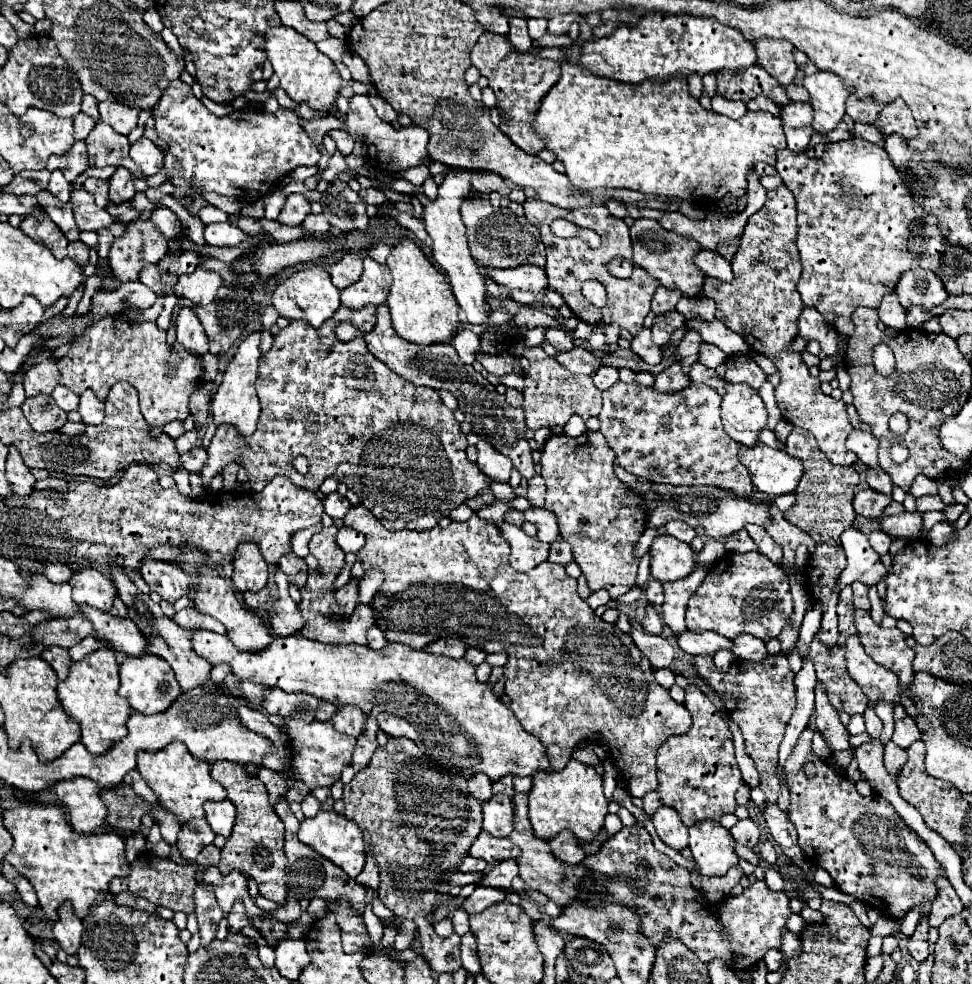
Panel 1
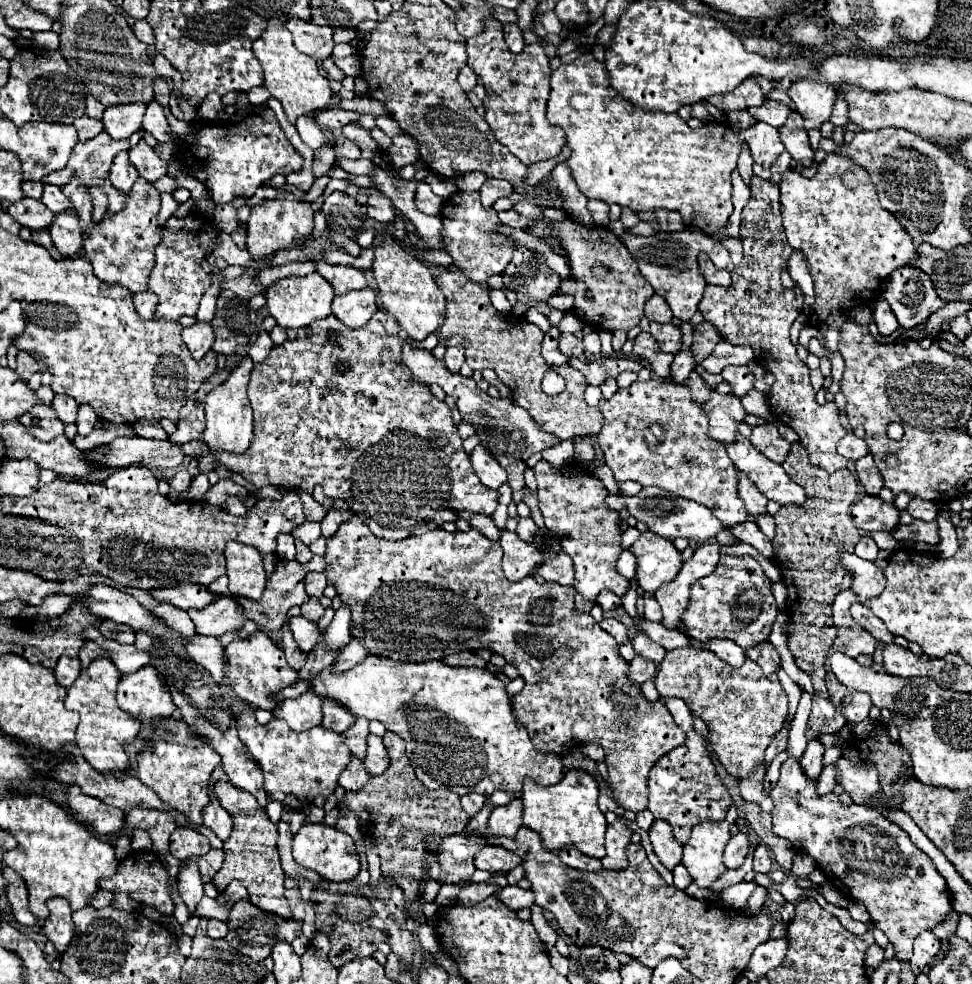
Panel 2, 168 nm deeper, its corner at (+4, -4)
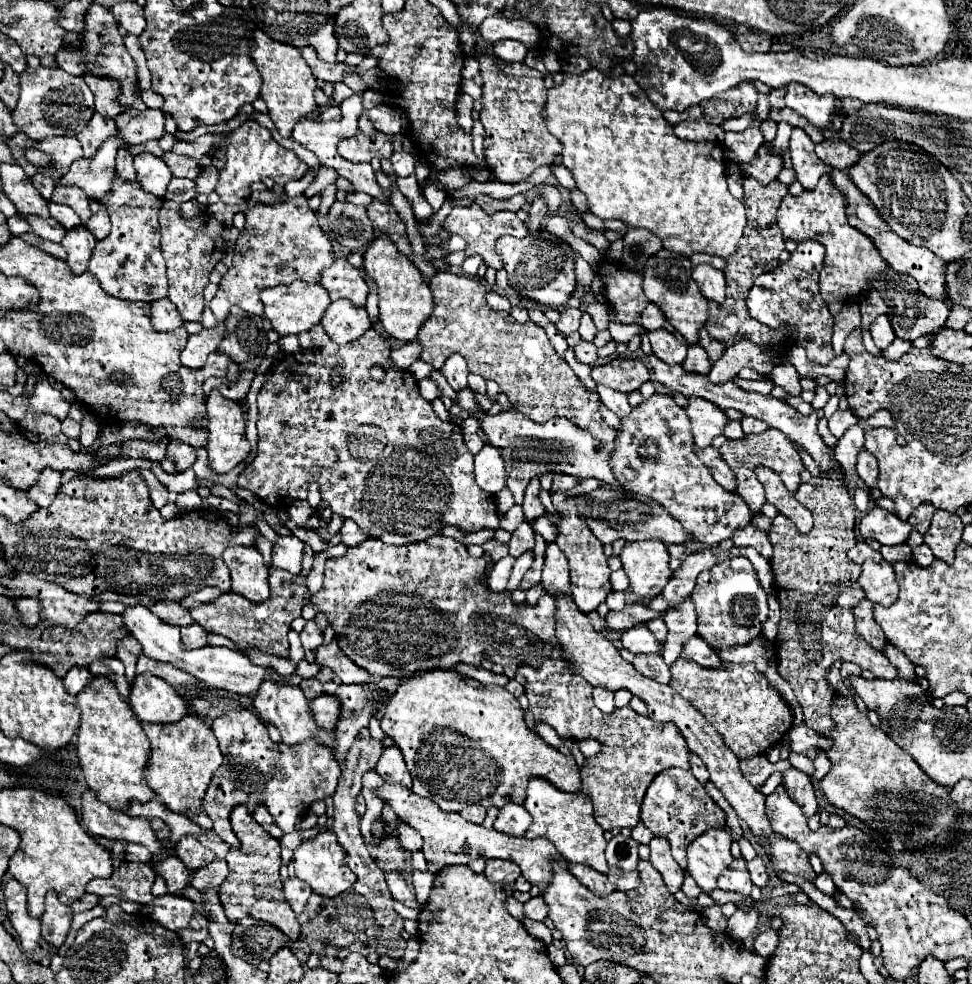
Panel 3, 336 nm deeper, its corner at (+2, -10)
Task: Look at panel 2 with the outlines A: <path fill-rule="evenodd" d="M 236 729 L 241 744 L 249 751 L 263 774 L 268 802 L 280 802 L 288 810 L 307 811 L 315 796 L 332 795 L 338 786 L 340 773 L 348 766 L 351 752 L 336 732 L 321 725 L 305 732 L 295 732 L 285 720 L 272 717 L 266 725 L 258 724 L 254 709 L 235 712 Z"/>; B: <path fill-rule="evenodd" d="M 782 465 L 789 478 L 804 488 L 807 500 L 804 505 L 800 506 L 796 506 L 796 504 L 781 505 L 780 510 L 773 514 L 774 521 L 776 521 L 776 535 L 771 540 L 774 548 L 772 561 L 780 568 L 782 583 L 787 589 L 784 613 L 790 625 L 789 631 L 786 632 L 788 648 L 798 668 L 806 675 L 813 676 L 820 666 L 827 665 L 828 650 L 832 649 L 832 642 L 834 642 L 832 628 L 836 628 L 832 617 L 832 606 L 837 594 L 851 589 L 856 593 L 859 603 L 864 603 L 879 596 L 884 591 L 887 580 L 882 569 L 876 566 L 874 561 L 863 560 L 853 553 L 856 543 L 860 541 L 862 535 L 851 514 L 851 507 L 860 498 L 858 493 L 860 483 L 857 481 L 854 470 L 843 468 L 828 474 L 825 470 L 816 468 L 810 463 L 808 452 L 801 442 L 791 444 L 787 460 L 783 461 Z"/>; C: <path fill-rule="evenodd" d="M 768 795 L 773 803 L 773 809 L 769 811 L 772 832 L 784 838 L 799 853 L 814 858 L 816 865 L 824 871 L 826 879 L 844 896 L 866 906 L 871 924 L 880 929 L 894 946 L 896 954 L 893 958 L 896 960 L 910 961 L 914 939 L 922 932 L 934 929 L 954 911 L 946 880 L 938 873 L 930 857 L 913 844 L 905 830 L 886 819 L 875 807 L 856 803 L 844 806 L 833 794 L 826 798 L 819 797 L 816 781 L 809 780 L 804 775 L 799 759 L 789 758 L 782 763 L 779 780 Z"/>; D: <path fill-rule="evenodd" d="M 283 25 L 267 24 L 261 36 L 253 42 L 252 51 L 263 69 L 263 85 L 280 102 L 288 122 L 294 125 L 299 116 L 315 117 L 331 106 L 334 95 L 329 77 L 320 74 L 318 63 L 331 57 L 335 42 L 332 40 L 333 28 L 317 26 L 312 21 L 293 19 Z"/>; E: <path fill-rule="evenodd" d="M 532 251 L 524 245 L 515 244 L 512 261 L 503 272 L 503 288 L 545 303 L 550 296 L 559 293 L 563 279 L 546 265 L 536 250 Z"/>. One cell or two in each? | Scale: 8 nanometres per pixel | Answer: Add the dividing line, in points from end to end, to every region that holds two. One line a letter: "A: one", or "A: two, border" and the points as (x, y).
A: one
B: two, border (852, 553), (844, 551), (839, 558), (840, 562), (852, 573), (851, 588)
C: one
D: two, border (283, 27), (291, 34), (293, 45), (317, 63)
E: one

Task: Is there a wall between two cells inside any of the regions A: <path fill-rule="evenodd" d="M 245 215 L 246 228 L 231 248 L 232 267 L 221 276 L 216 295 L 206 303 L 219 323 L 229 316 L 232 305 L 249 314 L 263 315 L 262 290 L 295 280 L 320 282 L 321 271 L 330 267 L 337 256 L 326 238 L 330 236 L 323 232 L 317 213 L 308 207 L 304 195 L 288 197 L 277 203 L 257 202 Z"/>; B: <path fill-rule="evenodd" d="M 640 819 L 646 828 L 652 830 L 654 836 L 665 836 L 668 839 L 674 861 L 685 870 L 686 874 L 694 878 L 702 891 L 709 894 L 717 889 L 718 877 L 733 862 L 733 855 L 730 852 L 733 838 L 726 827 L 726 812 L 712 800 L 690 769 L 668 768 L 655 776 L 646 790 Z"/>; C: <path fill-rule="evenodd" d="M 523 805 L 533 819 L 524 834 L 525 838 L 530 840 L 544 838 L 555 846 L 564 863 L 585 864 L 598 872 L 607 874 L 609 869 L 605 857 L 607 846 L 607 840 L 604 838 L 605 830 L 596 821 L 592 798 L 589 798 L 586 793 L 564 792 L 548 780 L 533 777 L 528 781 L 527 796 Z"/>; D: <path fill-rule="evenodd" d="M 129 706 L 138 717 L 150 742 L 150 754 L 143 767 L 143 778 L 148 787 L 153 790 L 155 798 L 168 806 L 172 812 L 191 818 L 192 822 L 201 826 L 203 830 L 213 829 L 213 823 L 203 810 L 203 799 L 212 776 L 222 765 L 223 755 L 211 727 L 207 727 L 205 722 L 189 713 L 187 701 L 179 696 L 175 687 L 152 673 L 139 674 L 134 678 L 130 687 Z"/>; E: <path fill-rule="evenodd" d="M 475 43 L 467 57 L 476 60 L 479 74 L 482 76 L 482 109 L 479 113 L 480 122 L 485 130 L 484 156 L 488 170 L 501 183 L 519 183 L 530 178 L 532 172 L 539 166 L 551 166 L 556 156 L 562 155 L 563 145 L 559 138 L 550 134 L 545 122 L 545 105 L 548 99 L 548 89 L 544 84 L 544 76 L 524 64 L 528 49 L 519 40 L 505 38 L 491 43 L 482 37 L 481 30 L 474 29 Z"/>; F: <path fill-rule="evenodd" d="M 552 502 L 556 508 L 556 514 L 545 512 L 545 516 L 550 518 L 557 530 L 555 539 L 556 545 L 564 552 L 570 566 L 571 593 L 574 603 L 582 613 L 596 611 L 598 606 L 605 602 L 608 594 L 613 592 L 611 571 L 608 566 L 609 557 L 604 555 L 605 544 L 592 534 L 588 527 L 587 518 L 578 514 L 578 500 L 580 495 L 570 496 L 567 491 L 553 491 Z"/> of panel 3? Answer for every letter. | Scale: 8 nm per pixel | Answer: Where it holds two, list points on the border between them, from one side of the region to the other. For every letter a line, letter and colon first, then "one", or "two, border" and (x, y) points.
A: one
B: two, border (725, 827), (711, 827), (707, 829), (686, 847), (686, 871)
C: one
D: two, border (188, 713), (173, 722), (141, 723)
E: two, border (493, 43), (493, 51), (505, 61), (523, 62)
F: one

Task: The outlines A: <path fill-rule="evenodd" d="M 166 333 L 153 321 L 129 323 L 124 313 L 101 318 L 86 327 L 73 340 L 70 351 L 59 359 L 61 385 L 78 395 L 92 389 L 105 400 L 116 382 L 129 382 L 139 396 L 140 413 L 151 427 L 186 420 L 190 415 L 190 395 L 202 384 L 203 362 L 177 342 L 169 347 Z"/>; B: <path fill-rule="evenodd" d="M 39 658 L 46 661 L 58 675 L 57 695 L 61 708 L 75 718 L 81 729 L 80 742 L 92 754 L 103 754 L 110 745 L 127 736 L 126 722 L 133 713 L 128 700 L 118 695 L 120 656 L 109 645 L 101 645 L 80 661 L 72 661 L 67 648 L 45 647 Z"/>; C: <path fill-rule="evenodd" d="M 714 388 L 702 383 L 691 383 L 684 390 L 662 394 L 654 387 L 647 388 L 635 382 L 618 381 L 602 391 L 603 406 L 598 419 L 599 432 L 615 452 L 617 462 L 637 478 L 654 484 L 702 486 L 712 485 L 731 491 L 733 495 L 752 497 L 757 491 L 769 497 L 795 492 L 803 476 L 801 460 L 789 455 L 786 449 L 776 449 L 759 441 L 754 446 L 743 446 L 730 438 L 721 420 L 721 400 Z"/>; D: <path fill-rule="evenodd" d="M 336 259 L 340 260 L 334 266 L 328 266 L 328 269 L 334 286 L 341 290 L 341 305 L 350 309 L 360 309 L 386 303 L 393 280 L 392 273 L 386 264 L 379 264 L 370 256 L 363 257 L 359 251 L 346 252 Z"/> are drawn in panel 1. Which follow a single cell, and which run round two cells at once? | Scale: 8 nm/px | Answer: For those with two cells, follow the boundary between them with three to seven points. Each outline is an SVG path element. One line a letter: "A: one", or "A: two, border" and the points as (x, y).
A: one
B: two, border (73, 661), (68, 667), (67, 676), (58, 681)
C: two, border (740, 444), (738, 446), (737, 458), (747, 470), (756, 491)
D: two, border (363, 257), (362, 270), (358, 279), (341, 290)

